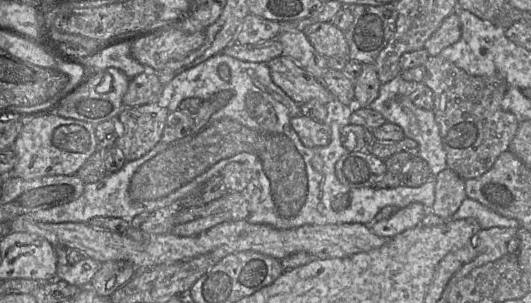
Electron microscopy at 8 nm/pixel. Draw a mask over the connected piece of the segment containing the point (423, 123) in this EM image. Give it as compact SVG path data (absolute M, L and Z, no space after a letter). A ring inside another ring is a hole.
M221 52L174 76L164 85L162 94L157 101L160 107L167 109L170 113L178 110L179 104L184 99L199 98L206 101L221 91L231 91L230 100L211 116L206 127L171 143L160 141L141 158L126 161L119 171L108 173L97 182L86 183L84 191L78 199L48 209L30 212L28 216L32 220L42 223L88 223L94 217L113 217L131 221L139 214L153 212L188 196L212 177L219 176L223 168L232 162L241 163L251 170L251 181L242 192L248 202L249 215L246 220L251 224L265 224L276 229L292 229L307 224L360 223L371 225L378 212L385 206L400 209L412 203L421 203L430 209L435 199L434 177L447 168L446 152L433 110L419 108L410 99L410 95L416 87L417 82L406 81L399 74L393 80L381 84L378 97L368 107L379 112L387 122L400 126L406 137L419 144L418 156L427 162L432 176L418 187L400 185L396 188L382 189L374 186L350 188L343 185L335 173L337 161L348 151L341 143L342 119L331 118L328 121L330 141L326 146L306 147L290 124L293 117L302 116L299 104L295 103L272 81L267 63L241 61ZM220 65L229 67L230 79L228 81L224 81L218 75Z

